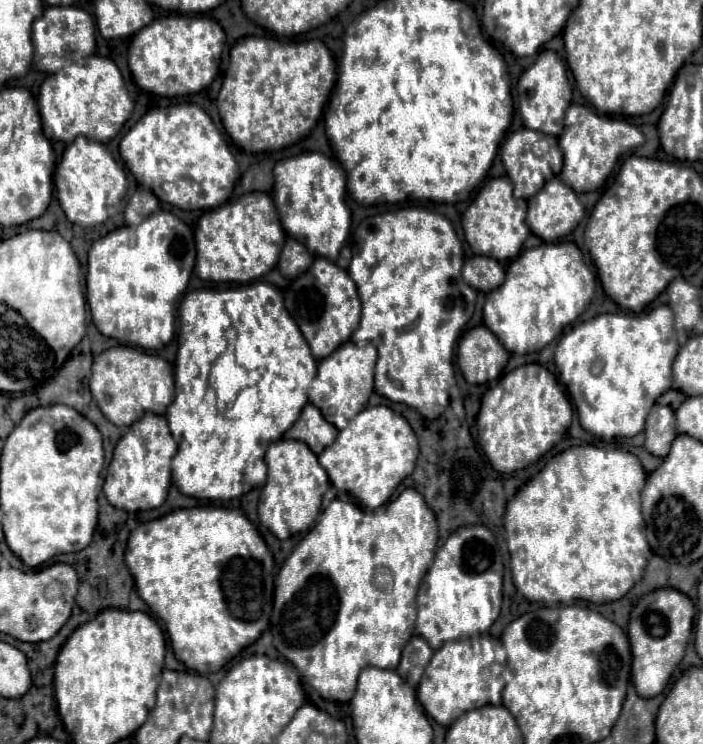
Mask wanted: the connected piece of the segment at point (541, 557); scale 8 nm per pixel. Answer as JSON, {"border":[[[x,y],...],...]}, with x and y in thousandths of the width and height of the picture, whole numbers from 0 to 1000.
{"border":[[[825,598],[787,613],[764,640],[758,640],[744,656],[735,659],[735,664],[721,675],[721,685],[716,694],[716,707],[721,715],[721,734],[727,745],[727,772],[730,772],[730,785],[735,796],[750,806],[775,809],[782,816],[789,815],[791,809],[807,812],[812,806],[835,806],[835,809],[855,812],[855,809],[872,809],[872,806],[886,804],[898,793],[898,788],[912,780],[915,766],[920,761],[920,750],[926,745],[923,728],[917,723],[917,699],[912,691],[912,659],[917,653],[917,645],[920,645],[920,637],[912,621],[906,618],[906,613],[881,602]]]}

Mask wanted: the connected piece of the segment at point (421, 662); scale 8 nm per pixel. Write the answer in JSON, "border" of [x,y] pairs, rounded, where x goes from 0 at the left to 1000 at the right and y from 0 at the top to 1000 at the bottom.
{"border":[[[587,855],[579,868],[573,871],[573,882],[570,890],[565,895],[565,906],[582,919],[582,922],[593,922],[596,911],[607,895],[607,890],[613,887],[613,868],[599,858],[599,855]]]}

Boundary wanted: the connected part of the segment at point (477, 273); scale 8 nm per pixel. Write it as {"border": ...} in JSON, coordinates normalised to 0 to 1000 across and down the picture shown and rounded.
{"border":[[[670,344],[659,355],[659,376],[684,392],[696,392],[710,384],[710,379],[716,379],[716,368],[718,360],[713,352],[704,352],[704,347]]]}

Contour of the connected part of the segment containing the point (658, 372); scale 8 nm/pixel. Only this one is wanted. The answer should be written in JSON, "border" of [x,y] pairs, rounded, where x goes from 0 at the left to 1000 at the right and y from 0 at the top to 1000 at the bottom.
{"border":[[[935,411],[923,419],[909,422],[852,422],[835,433],[818,435],[804,446],[789,468],[789,492],[798,513],[807,519],[824,556],[829,578],[852,589],[883,589],[903,586],[915,578],[917,562],[929,540],[954,522],[954,489],[966,473],[963,449],[957,441],[954,414]]]}

